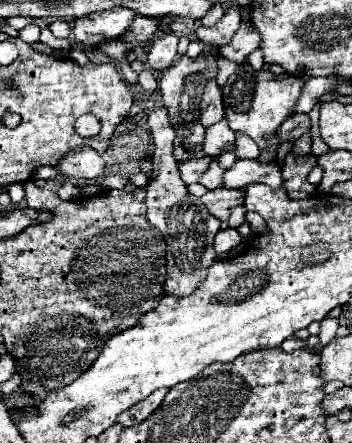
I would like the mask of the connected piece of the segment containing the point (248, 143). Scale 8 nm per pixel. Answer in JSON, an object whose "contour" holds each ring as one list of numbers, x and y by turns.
{"contour":[[236,133,236,145,234,145,234,153,238,159,256,159,260,155,260,149,256,147,256,143,244,135,244,133]]}

